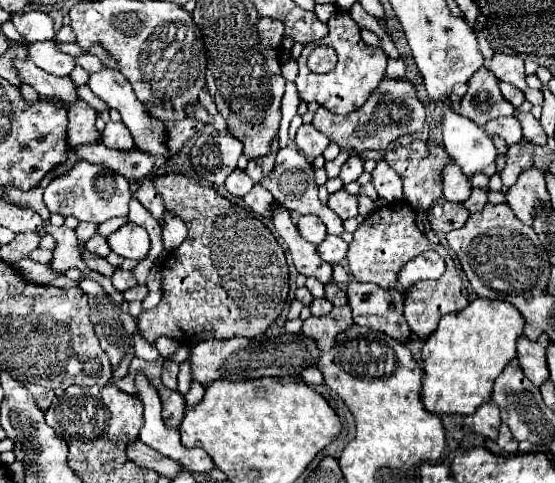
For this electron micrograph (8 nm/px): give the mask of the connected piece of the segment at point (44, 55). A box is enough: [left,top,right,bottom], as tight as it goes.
[29,41,75,75]

